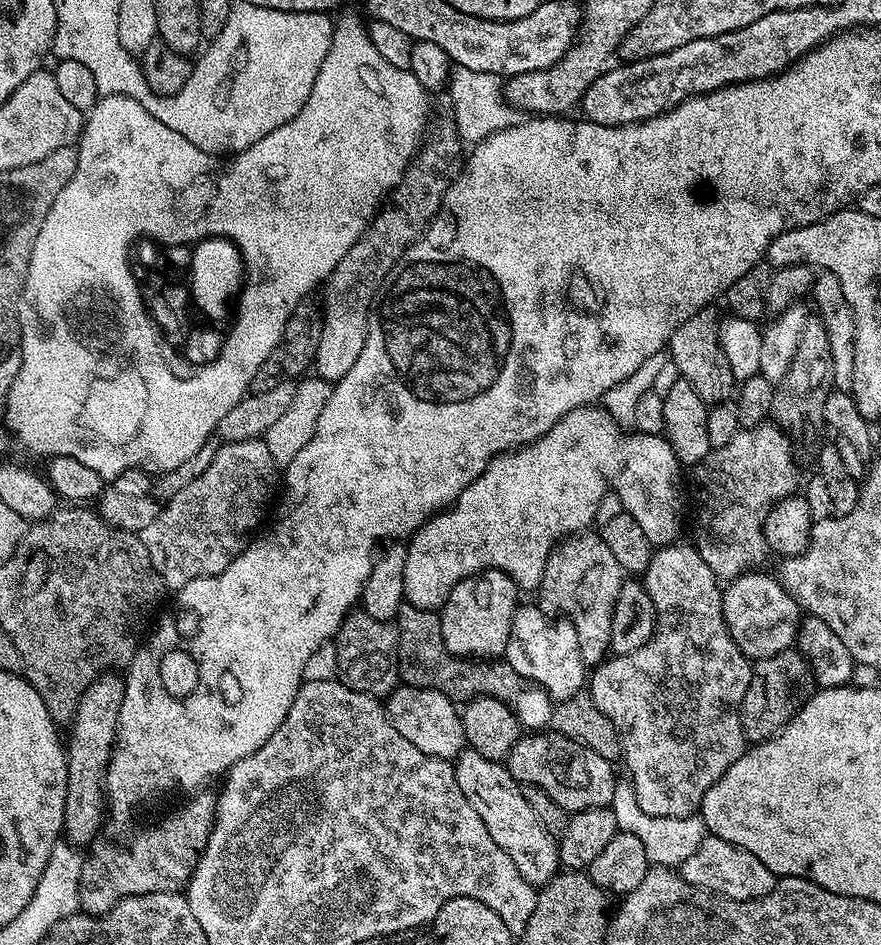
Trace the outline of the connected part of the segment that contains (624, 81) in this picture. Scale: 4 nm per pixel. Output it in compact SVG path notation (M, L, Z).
M781 13L766 14L766 18L750 22L750 26L742 26L742 30L691 40L686 46L678 46L648 60L621 63L621 68L609 67L590 82L590 90L586 90L578 105L579 111L584 111L581 112L583 119L602 126L641 124L678 107L691 96L728 88L732 84L745 84L747 80L764 80L783 72L830 35L829 29L791 28L788 24L780 24L780 20Z

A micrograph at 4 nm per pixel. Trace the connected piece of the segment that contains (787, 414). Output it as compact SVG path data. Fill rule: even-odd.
M809 318L806 326L802 326L794 362L790 362L790 370L786 370L786 378L782 378L776 385L771 423L777 424L792 438L812 436L815 432L825 431L823 407L827 396L834 391L833 374L834 358L830 358L830 338L826 338L826 328L822 326L819 318Z

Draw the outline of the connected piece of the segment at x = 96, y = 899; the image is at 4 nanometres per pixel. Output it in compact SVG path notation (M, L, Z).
M200 790L189 795L185 799L188 801L177 812L170 813L161 824L138 833L125 848L120 844L93 843L92 853L83 857L80 911L101 916L127 896L183 889L212 832L218 796L215 791L208 791Z

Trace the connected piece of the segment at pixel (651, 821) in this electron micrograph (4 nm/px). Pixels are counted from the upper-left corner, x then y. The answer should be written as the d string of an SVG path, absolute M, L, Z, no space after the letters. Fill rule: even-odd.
M618 782L614 786L614 798L610 805L617 829L621 832L629 832L642 841L642 846L646 846L648 863L661 868L671 868L679 866L702 846L706 835L704 821L699 815L683 816L682 818L658 818L654 814L646 814L642 806L638 806L636 792L631 783Z

